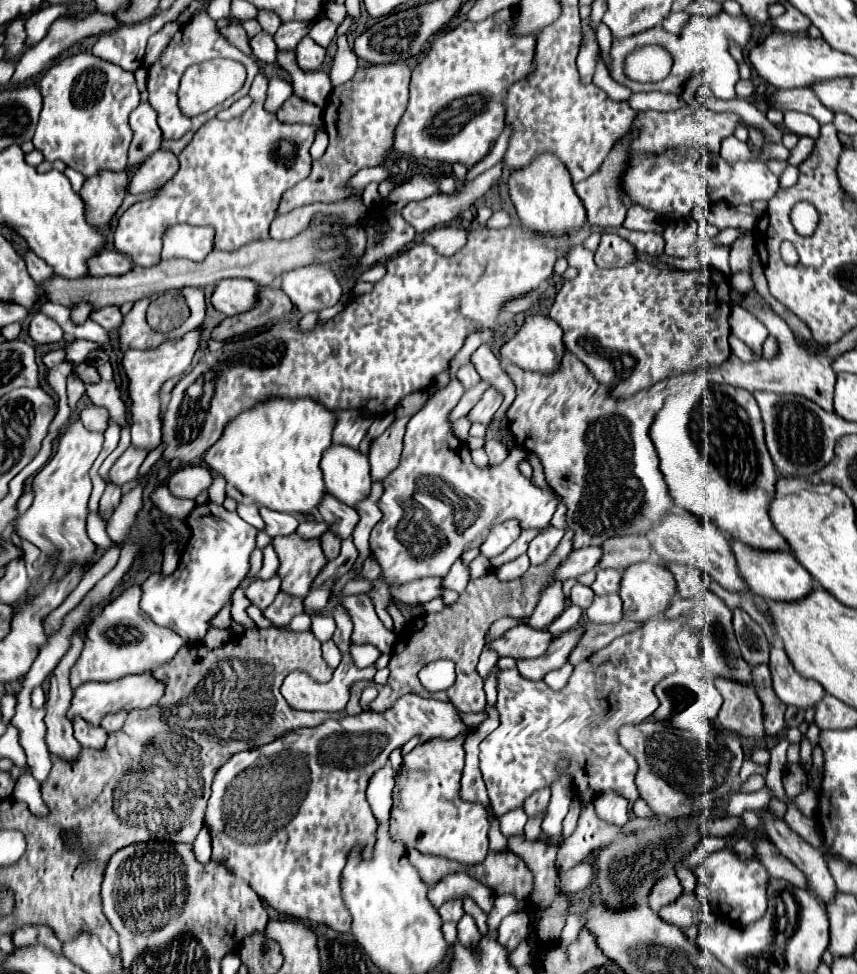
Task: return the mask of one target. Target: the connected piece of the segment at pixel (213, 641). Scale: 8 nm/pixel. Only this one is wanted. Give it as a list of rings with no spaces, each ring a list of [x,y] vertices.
[[[210,627],[208,633],[204,637],[203,643],[209,649],[215,649],[224,645],[224,643],[227,643],[228,637],[230,637],[228,627],[226,627],[226,629],[216,629],[216,627]]]

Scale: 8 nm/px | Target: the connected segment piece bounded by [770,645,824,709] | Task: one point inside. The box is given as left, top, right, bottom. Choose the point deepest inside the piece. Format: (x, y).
(791, 687)

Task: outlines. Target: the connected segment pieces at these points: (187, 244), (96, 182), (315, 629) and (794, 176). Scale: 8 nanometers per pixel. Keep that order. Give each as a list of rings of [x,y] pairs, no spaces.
[[[180,224],[172,226],[164,235],[164,247],[160,259],[184,257],[190,261],[202,261],[212,247],[212,229],[210,226],[191,226]]]
[[[100,169],[100,173],[88,177],[80,189],[80,197],[88,205],[88,221],[92,225],[106,225],[126,195],[128,173],[112,173]]]
[[[318,615],[312,617],[312,633],[320,639],[320,641],[328,641],[334,633],[334,619],[330,615]]]
[[[788,165],[786,171],[784,171],[782,177],[780,177],[780,187],[782,187],[782,189],[784,189],[784,187],[792,187],[796,181],[798,181],[798,167]]]

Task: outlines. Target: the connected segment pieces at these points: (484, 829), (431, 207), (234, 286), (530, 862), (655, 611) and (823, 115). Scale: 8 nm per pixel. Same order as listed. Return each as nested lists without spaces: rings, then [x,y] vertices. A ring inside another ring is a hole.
[[[460,733],[460,737],[454,737],[452,741],[444,741],[436,737],[436,741],[426,741],[416,745],[410,753],[402,757],[402,767],[396,777],[396,789],[394,789],[394,807],[390,813],[390,833],[394,841],[400,841],[408,849],[418,849],[420,853],[428,855],[442,855],[452,861],[460,863],[480,863],[484,861],[488,853],[488,813],[482,805],[464,801],[460,797],[460,777],[464,767],[464,741],[468,733]]]
[[[502,163],[484,171],[456,193],[436,193],[422,201],[410,201],[402,215],[418,233],[426,233],[434,227],[444,227],[452,219],[460,217],[466,209],[470,209],[472,203],[482,197],[492,187],[492,183],[498,181],[500,175]]]
[[[224,279],[212,295],[212,305],[220,313],[238,315],[256,305],[258,291],[260,287],[250,279]]]
[[[522,835],[510,837],[510,851],[520,855],[524,863],[534,873],[534,889],[530,893],[530,903],[536,907],[548,907],[560,893],[560,879],[555,867],[555,855],[560,845],[550,841],[526,841]]]
[[[636,563],[624,571],[620,597],[624,601],[624,619],[648,621],[664,613],[676,595],[674,575],[656,563]]]
[[[776,89],[768,97],[768,107],[776,107],[780,111],[802,111],[812,115],[820,125],[832,123],[834,113],[822,105],[812,89]]]

